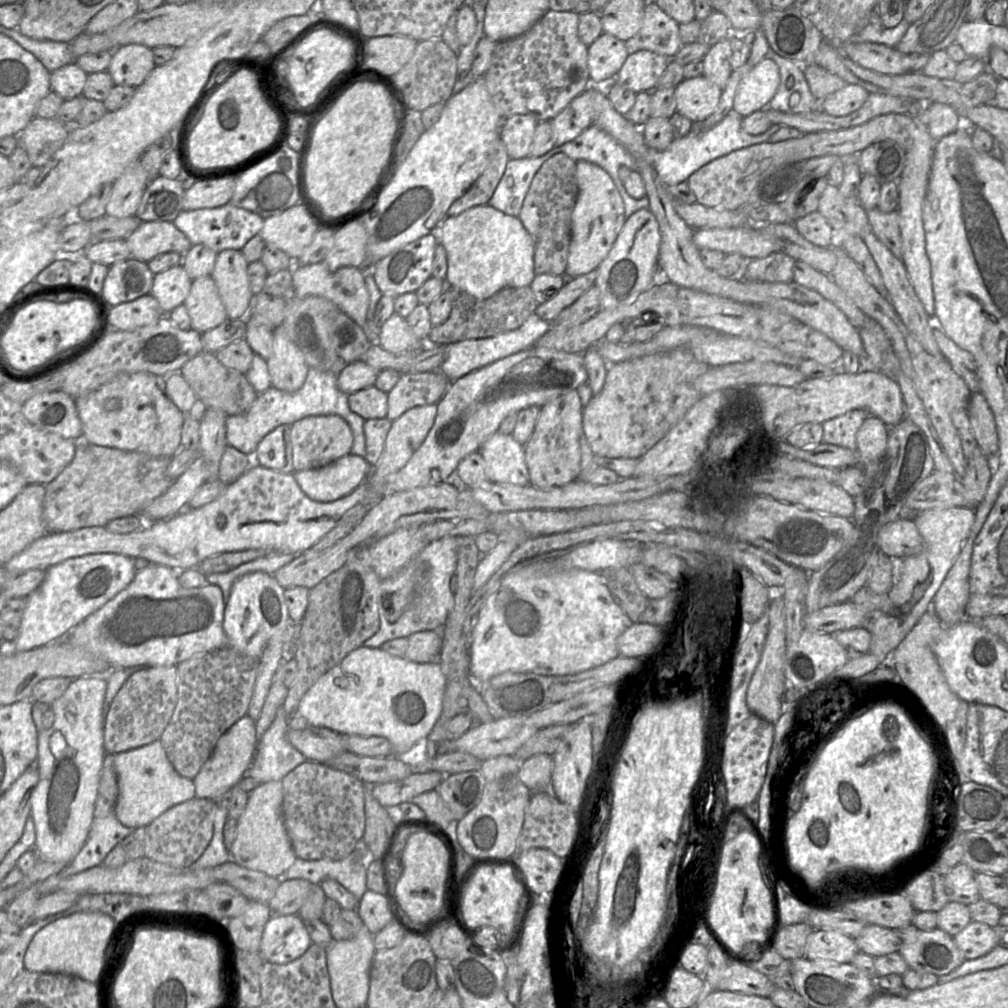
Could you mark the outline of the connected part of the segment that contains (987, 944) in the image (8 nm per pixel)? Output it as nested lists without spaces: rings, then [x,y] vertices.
[[[971,921],[953,938],[965,960],[984,956],[997,945],[993,927],[977,921]]]

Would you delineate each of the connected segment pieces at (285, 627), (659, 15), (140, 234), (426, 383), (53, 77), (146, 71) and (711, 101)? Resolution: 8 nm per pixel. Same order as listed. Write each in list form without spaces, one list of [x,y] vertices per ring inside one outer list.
[[[253,572],[238,578],[232,585],[229,598],[225,603],[223,629],[228,638],[228,646],[238,652],[253,658],[260,659],[270,640],[278,635],[289,632],[289,628],[296,625],[291,620],[284,597],[284,588],[275,577],[265,572]]]
[[[647,1],[641,29],[625,44],[629,54],[648,50],[670,59],[675,57],[683,45],[679,24],[654,1]]]
[[[168,221],[141,222],[126,242],[131,257],[143,262],[167,252],[185,254],[192,246],[188,237]]]
[[[437,371],[401,374],[397,384],[387,393],[386,418],[394,421],[407,410],[437,404],[451,382]]]
[[[75,62],[50,73],[51,90],[64,100],[81,96],[88,74]]]
[[[139,44],[117,47],[108,67],[115,85],[139,87],[156,67],[153,50]]]
[[[701,75],[683,79],[676,87],[676,112],[700,124],[716,110],[723,90]]]

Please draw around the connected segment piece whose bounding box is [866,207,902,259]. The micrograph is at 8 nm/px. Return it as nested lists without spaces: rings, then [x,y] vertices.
[[[875,207],[867,210],[866,214],[876,237],[895,257],[902,259],[902,239],[899,229],[898,211],[885,213]]]

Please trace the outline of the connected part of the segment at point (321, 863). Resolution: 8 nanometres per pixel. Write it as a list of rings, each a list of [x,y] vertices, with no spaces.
[[[363,839],[359,840],[355,850],[341,860],[296,858],[294,864],[277,879],[280,883],[290,879],[304,879],[312,884],[320,884],[326,879],[334,879],[360,901],[368,890],[366,875],[370,859],[368,849],[365,856],[360,853],[363,843]]]

